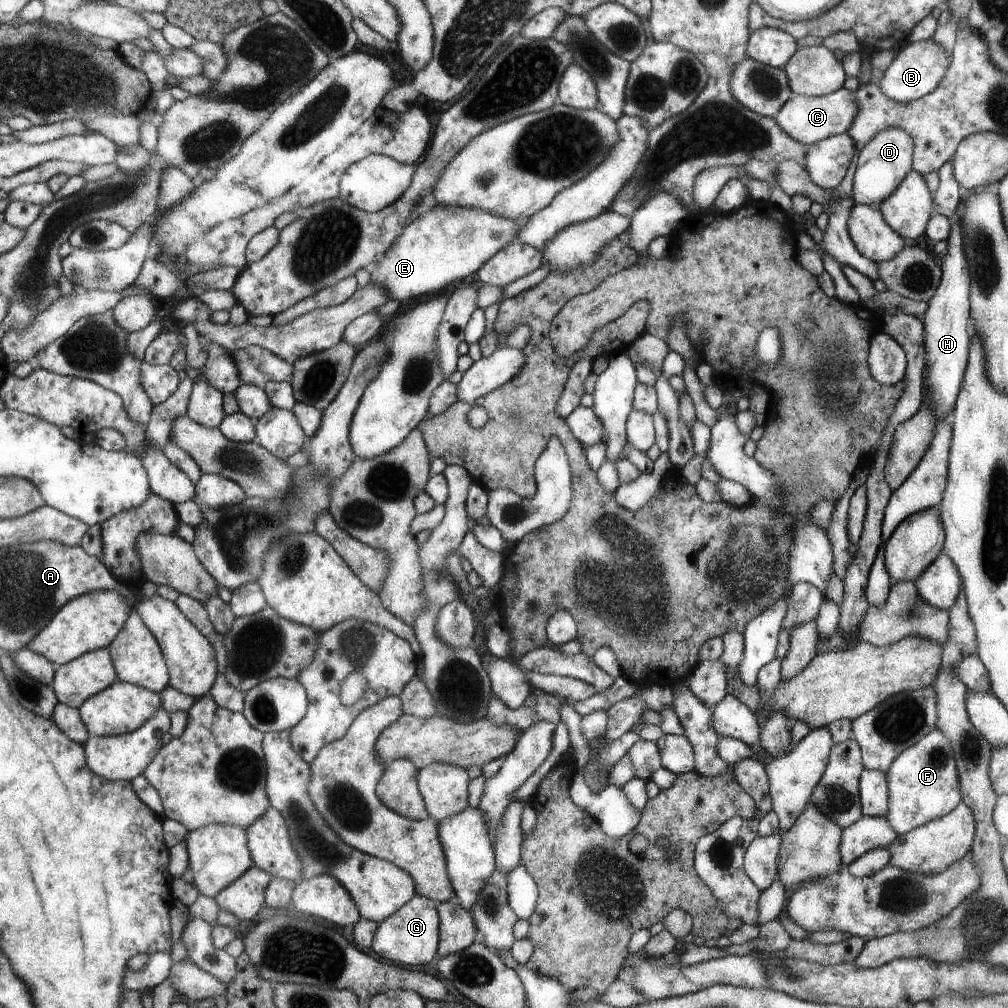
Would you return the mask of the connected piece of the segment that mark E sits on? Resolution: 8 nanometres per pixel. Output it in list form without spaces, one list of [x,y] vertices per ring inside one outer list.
[[[428,202],[421,214],[410,220],[409,226],[402,231],[397,242],[390,246],[389,251],[369,266],[371,281],[383,287],[392,301],[404,302],[424,293],[438,294],[440,288],[446,290],[448,284],[464,280],[466,276],[478,272],[497,252],[516,241],[522,225],[522,220],[512,220],[474,207],[446,207]]]

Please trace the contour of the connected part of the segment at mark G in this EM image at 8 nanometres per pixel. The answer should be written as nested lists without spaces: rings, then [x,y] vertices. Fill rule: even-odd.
[[[416,894],[404,907],[400,907],[384,922],[379,923],[371,944],[372,950],[391,963],[421,968],[430,960],[437,958],[438,945],[441,942],[440,924],[438,902]]]

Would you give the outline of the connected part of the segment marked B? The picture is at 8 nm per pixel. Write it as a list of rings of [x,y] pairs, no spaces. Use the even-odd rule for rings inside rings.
[[[931,38],[925,41],[907,42],[901,45],[896,53],[894,60],[884,67],[878,86],[886,96],[899,103],[910,103],[930,94],[938,86],[938,83],[945,78],[946,71],[949,70],[950,63],[953,62],[953,57],[946,52],[946,49],[941,44],[936,44]]]

